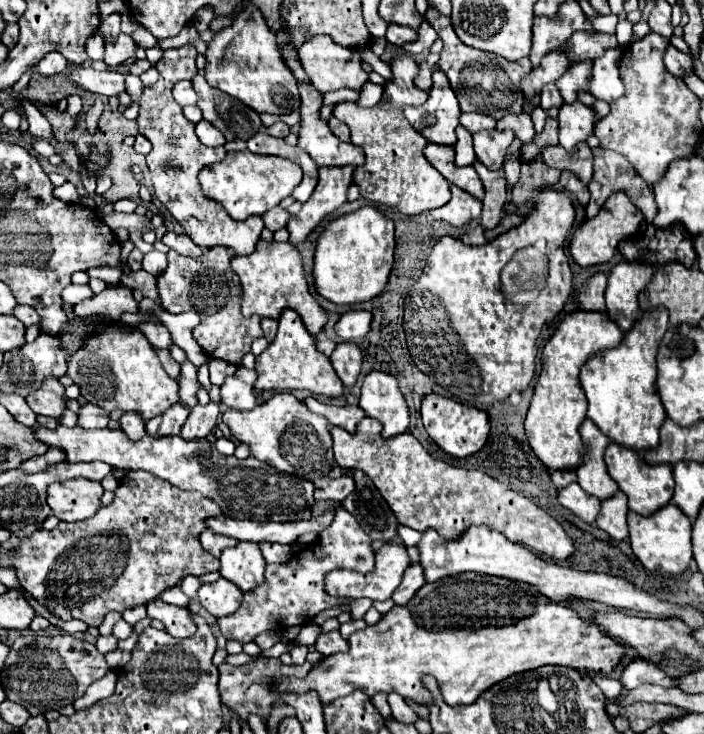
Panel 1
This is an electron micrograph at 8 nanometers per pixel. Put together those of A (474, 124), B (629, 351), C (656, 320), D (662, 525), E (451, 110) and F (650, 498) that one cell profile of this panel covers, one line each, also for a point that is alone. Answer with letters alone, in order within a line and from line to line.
A
B C
D
E
F

